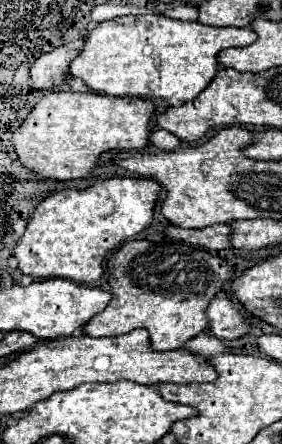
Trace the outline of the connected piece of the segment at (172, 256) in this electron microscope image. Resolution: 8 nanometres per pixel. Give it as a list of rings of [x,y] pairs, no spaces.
[[[130,240],[122,248],[118,248],[108,260],[106,270],[110,272],[110,286],[114,294],[114,302],[82,330],[86,336],[120,336],[132,332],[134,328],[146,328],[150,332],[152,348],[156,350],[178,350],[188,340],[196,338],[200,332],[208,328],[206,308],[210,300],[222,290],[224,282],[234,276],[232,264],[226,260],[212,256],[208,250],[194,248],[182,242],[148,242],[148,240]]]

